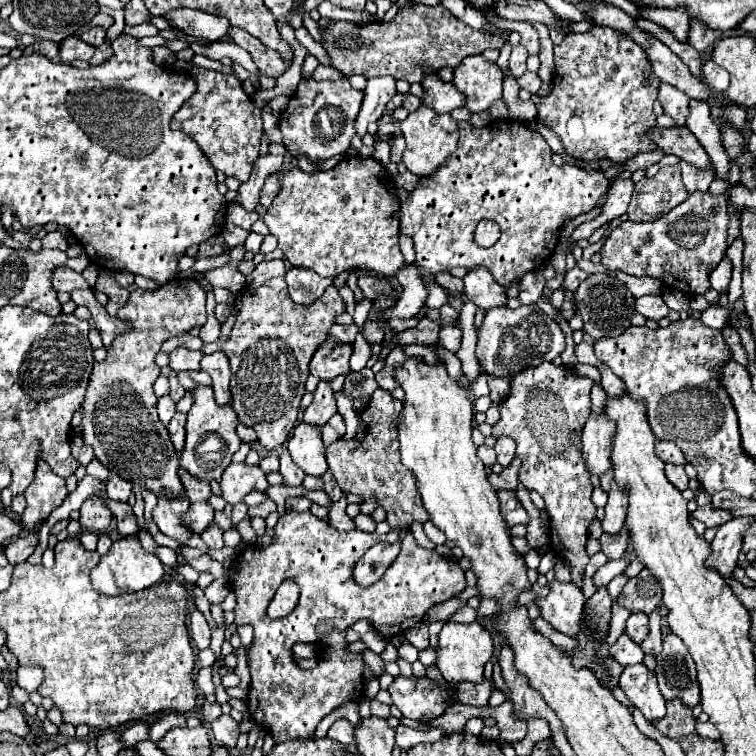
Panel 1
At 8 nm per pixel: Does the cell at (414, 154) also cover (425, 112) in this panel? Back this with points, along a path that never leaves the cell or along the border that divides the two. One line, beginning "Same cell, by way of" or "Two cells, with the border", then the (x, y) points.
Same cell, by way of (425, 134)

